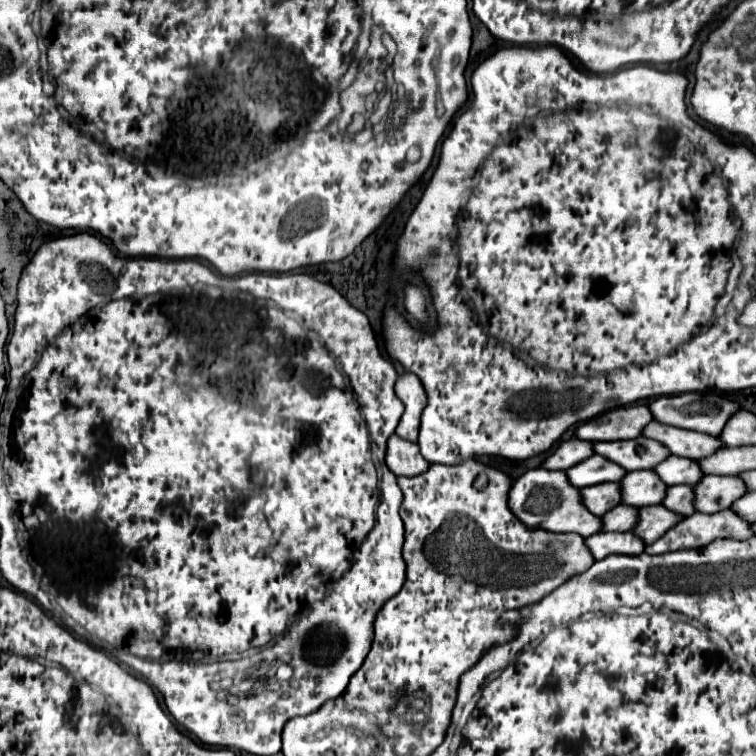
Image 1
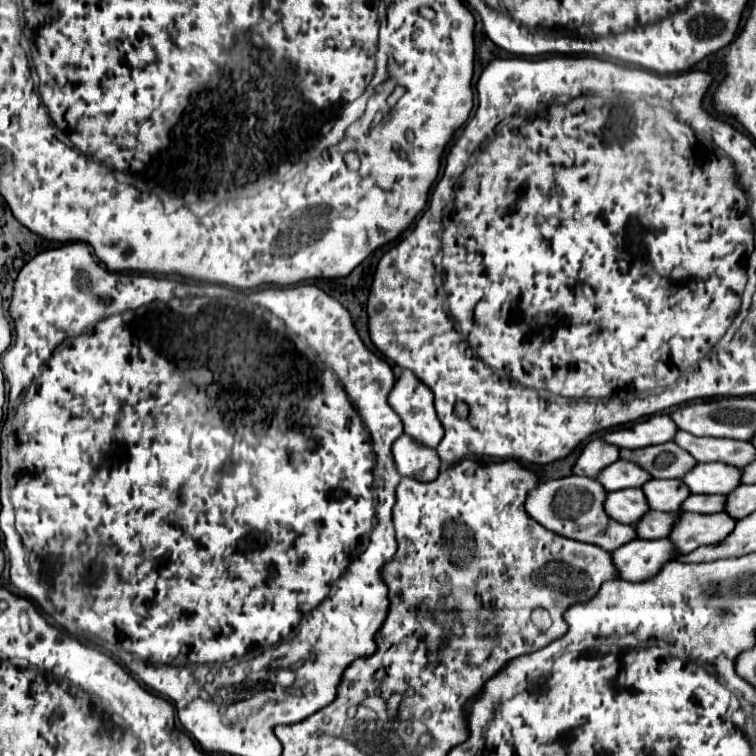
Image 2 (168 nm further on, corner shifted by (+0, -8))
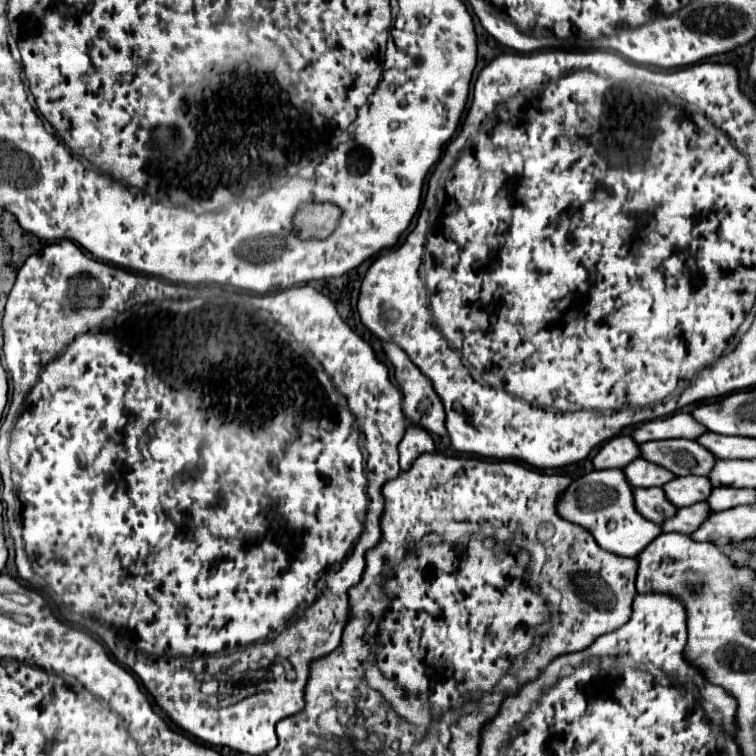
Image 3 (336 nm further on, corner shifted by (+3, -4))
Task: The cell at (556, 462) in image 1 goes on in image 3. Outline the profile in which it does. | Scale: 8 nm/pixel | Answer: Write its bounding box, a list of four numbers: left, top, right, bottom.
[593,435,639,469]

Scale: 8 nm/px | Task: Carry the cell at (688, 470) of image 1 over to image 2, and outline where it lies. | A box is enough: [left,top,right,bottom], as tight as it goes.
[680,463,740,495]

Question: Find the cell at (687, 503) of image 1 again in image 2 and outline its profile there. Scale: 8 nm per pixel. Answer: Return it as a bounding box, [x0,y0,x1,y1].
[680,495,726,513]

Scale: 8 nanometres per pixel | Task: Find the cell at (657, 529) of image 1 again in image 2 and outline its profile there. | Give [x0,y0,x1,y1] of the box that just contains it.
[668,513,736,553]

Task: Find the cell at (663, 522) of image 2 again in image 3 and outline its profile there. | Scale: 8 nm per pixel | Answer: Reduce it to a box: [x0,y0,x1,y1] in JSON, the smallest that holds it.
[661,503,711,535]

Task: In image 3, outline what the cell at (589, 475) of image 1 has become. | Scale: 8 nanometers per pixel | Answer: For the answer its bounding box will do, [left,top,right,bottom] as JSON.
[623,459,675,487]

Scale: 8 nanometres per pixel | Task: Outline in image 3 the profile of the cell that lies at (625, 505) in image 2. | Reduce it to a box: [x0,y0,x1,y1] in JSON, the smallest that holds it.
[633,487,675,525]

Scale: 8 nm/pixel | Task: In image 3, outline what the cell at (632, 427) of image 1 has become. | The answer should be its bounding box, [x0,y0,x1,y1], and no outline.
[633,413,707,443]

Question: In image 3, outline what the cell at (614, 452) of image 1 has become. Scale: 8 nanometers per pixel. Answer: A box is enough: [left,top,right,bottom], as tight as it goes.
[641,439,717,475]

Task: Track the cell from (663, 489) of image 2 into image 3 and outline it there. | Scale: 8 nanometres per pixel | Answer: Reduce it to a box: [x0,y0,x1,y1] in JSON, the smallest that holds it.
[663,475,713,507]

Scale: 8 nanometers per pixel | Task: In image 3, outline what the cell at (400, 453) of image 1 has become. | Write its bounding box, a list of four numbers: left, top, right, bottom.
[399,427,435,471]

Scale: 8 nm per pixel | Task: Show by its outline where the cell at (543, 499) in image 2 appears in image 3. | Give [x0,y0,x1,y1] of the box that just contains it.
[557,469,663,557]

